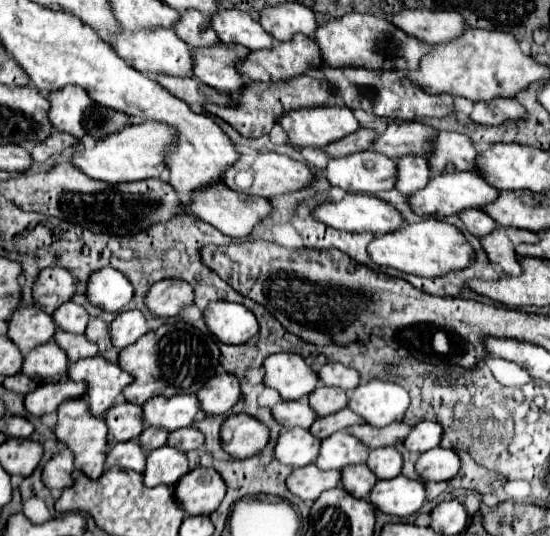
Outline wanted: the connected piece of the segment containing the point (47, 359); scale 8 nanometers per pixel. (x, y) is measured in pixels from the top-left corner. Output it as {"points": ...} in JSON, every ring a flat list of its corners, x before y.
{"points":[[49,340,47,344,33,348,25,356,21,372,27,372,27,376,35,376,35,380,39,382,61,382,67,380,67,368,69,358,65,350,59,348,55,340]]}

